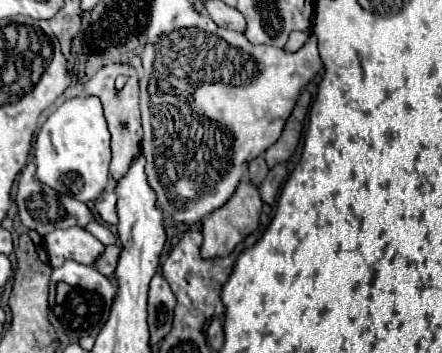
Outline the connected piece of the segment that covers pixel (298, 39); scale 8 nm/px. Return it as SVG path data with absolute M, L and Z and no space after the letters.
M292 31L292 33L290 33L290 39L288 39L286 47L284 47L284 51L298 51L298 49L306 43L308 37L310 37L310 35L308 35L306 31Z

